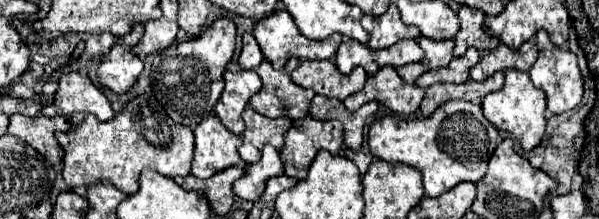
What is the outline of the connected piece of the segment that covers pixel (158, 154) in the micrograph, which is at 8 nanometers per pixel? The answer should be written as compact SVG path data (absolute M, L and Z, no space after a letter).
M130 99L122 113L100 123L92 113L74 113L70 129L56 135L64 149L64 181L68 187L92 185L96 181L112 181L120 191L134 193L142 169L156 169L166 177L186 177L190 173L194 153L194 131L188 125L176 123L158 99Z

